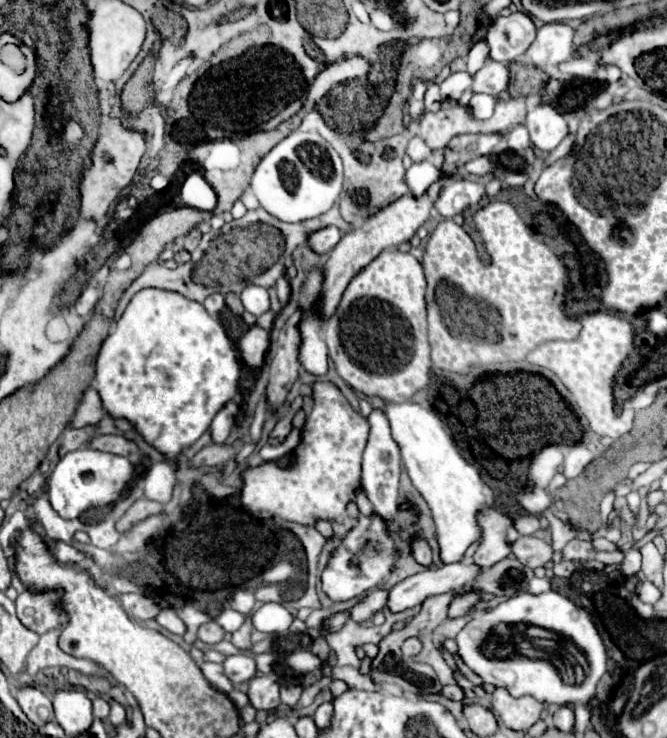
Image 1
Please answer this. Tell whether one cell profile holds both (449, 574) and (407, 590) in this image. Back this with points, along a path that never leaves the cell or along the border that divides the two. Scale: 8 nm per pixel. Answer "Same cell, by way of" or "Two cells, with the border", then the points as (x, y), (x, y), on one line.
Same cell, by way of (427, 581)

